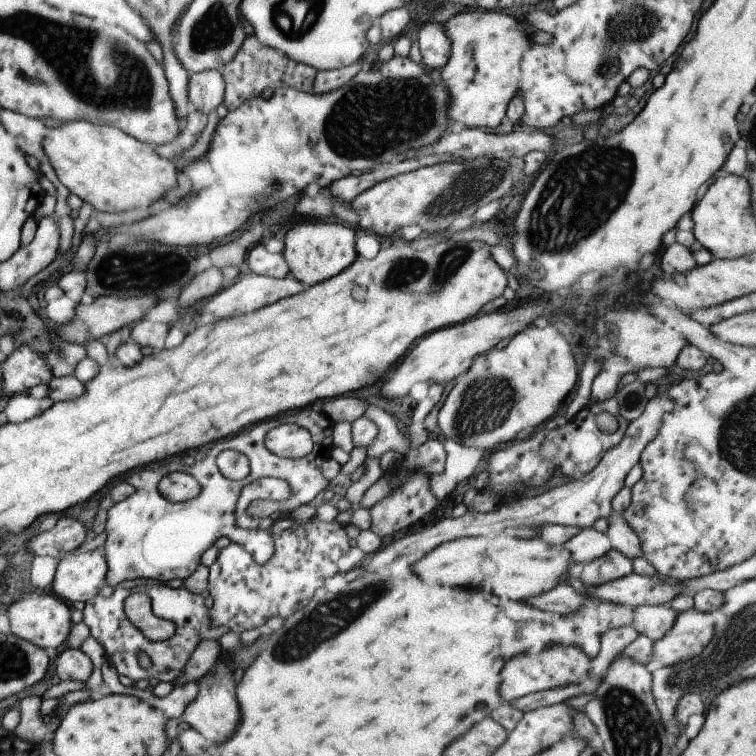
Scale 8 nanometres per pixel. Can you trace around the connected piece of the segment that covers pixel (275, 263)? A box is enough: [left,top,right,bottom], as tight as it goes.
[245,244,290,278]

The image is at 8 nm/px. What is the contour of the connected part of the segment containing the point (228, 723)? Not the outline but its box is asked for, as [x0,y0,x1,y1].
[180,654,240,742]

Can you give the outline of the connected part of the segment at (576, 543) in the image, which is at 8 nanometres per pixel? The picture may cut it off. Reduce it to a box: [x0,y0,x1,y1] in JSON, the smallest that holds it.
[565,527,612,564]

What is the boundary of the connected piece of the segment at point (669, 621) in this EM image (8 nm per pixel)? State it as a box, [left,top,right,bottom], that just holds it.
[632,605,676,640]

